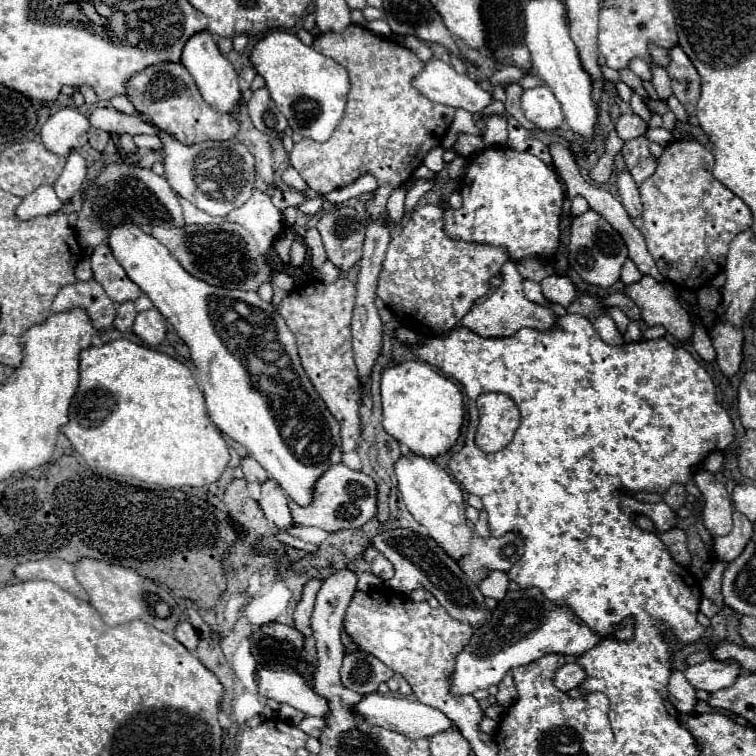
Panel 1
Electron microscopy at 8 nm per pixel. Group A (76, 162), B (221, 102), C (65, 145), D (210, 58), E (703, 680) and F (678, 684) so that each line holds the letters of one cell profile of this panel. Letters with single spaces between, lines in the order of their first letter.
A
B D
C
E
F

